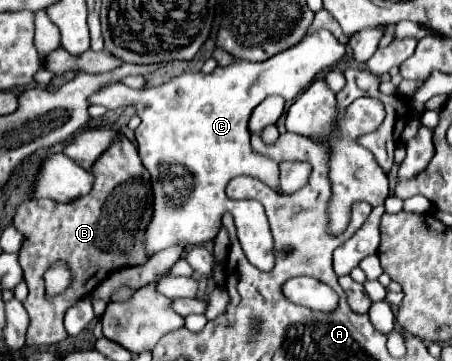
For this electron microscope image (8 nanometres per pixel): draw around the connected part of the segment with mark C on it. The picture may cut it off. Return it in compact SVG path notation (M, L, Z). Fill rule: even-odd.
M318 30L314 34L308 34L302 44L296 44L294 48L288 48L286 52L280 52L264 62L246 62L246 60L234 60L228 66L216 66L214 72L202 74L202 72L186 72L162 86L156 88L144 88L144 90L132 90L122 84L112 84L102 88L102 92L94 92L88 102L90 104L106 104L106 94L110 104L134 104L136 114L140 116L140 126L136 128L136 144L138 154L142 160L142 166L150 172L150 186L152 186L152 218L146 226L146 240L144 250L148 256L154 256L166 248L172 246L192 246L192 244L206 244L212 242L222 228L222 216L230 212L234 216L236 228L238 228L238 240L246 248L246 258L250 264L254 264L258 270L270 270L274 266L274 240L270 236L268 220L264 214L262 204L256 200L232 200L226 196L226 184L234 176L252 176L258 180L264 180L270 188L278 188L278 164L274 160L258 156L250 148L250 130L248 120L252 110L268 96L278 94L286 102L294 100L312 80L318 72L334 66L344 58L346 46L336 40L336 36L328 30Z

